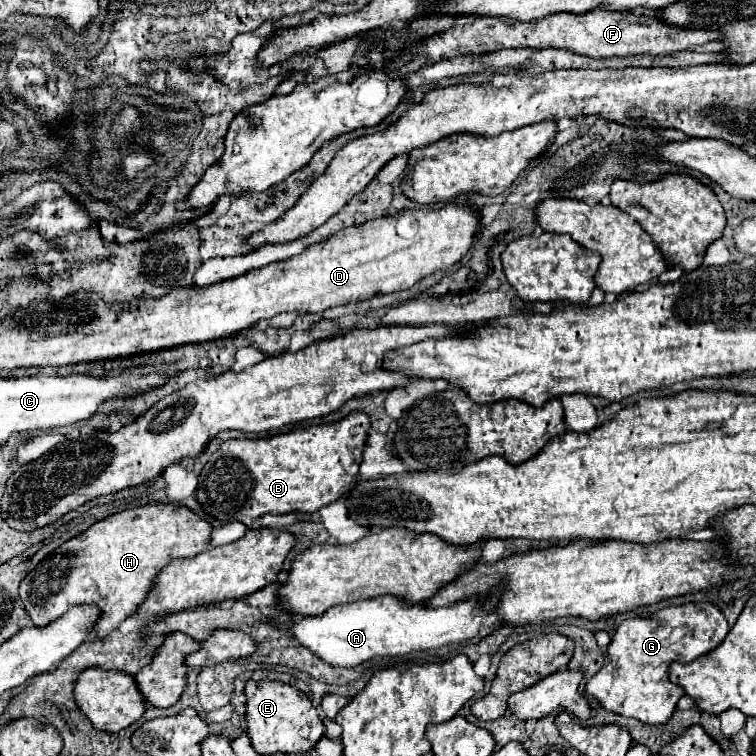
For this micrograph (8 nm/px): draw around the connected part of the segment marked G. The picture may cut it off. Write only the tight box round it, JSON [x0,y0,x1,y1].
[586,602,728,724]

